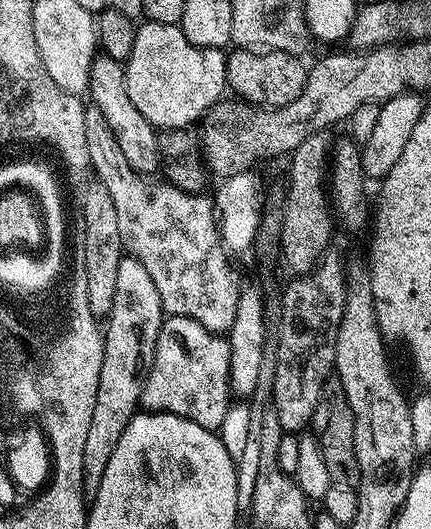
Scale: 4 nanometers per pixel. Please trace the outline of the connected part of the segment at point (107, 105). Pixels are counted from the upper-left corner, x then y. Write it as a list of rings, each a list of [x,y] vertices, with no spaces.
[[[98,54],[93,58],[91,66],[91,78],[89,79],[89,90],[87,93],[92,107],[103,110],[103,118],[111,126],[111,134],[115,134],[115,142],[119,142],[119,150],[123,150],[123,156],[137,172],[142,174],[153,174],[157,164],[162,163],[161,151],[157,145],[158,129],[135,110],[135,102],[131,102],[127,94],[127,82],[125,81],[125,70],[122,61],[113,60],[106,54]]]

